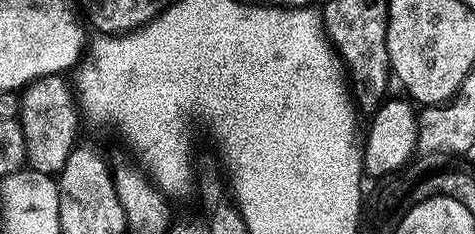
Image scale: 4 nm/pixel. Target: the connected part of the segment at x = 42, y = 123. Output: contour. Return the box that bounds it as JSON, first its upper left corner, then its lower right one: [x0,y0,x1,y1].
[18,75,81,175]

